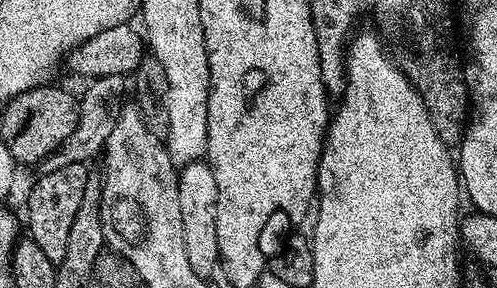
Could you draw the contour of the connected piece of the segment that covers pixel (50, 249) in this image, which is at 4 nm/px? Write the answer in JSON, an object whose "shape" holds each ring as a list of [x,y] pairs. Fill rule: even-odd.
{"shape":[[[87,163],[74,164],[59,167],[53,173],[46,173],[39,177],[40,181],[32,188],[32,193],[28,196],[28,224],[26,220],[27,235],[34,242],[38,242],[38,247],[50,258],[50,262],[58,265],[66,255],[66,246],[70,235],[70,225],[74,223],[74,218],[78,215],[78,206],[82,206],[82,194],[86,194],[86,182],[90,175],[90,168]]]}

